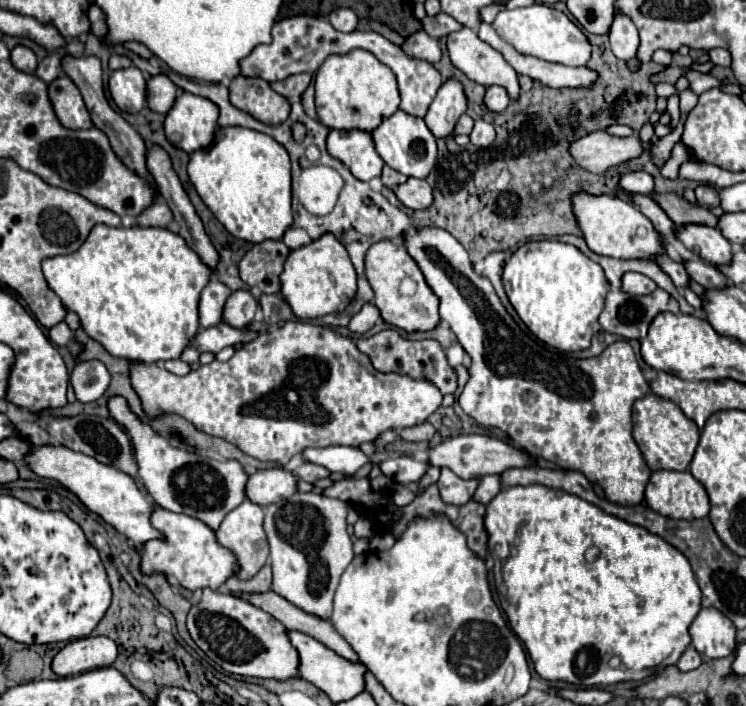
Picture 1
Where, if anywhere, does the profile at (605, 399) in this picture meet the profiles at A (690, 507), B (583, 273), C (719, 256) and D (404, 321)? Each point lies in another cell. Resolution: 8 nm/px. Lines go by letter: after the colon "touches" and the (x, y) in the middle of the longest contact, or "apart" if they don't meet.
A: touches (646, 487)
B: touches (548, 344)
C: apart
D: touches (424, 278)

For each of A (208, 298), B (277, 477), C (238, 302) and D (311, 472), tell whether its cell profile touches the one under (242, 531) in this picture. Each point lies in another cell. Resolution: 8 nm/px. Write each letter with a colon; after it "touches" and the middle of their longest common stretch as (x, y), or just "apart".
A: apart
B: touches (254, 503)
C: apart
D: apart

